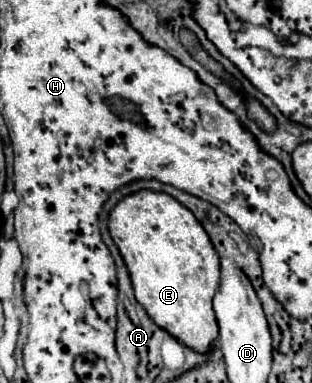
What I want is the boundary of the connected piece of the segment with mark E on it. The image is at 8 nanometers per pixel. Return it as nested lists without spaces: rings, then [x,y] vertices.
[[[139,190],[115,204],[109,216],[109,232],[129,268],[139,304],[147,310],[155,324],[181,340],[185,346],[205,354],[211,348],[211,342],[219,338],[219,328],[211,306],[215,288],[219,286],[219,256],[203,226],[197,224],[193,212],[165,192]]]

